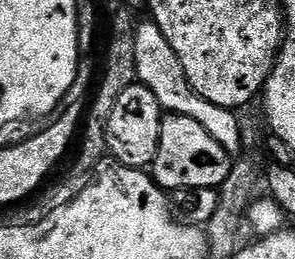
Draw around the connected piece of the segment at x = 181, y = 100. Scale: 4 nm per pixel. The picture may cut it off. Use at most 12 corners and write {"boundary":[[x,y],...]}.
{"boundary":[[149,18],[135,30],[136,83],[162,110],[195,118],[223,150],[242,151],[241,116],[187,82]]}

